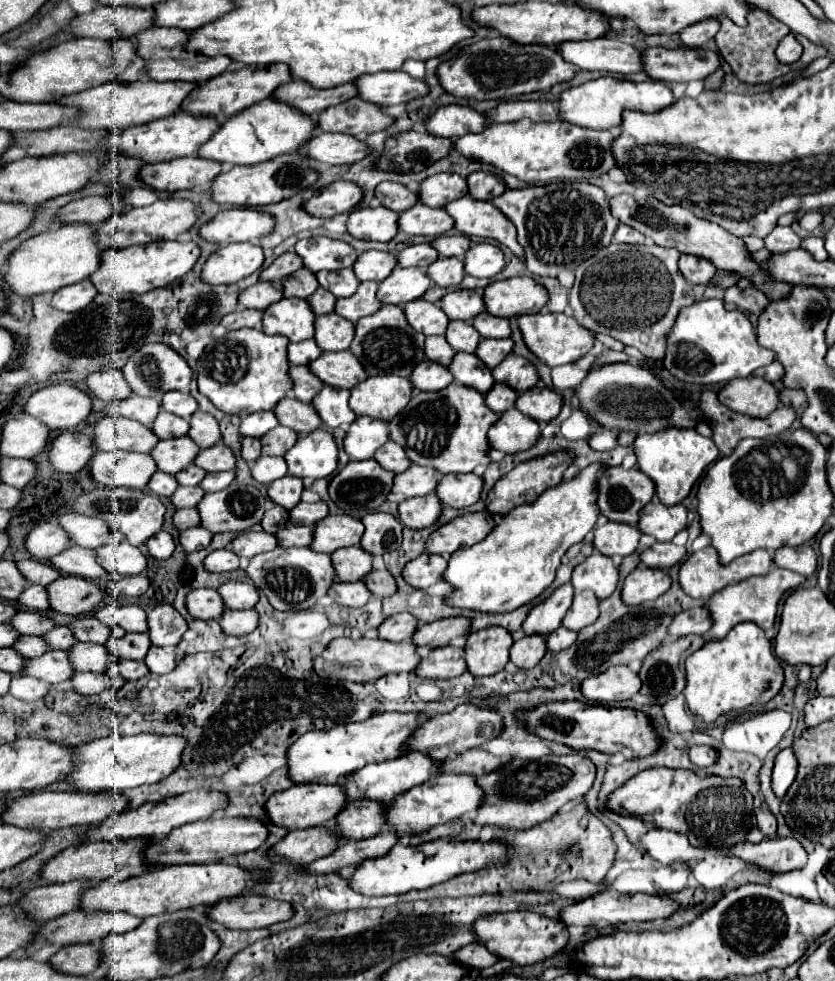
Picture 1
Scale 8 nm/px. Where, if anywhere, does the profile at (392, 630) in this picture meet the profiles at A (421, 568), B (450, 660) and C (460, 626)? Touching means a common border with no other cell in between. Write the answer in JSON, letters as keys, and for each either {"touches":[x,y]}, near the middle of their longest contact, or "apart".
{"A":"apart","B":"apart","C":{"touches":[412,632]}}

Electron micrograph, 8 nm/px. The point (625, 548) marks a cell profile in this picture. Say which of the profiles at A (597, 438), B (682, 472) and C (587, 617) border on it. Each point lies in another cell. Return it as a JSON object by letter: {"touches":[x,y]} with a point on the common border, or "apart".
{"A":"apart","B":"apart","C":"apart"}

